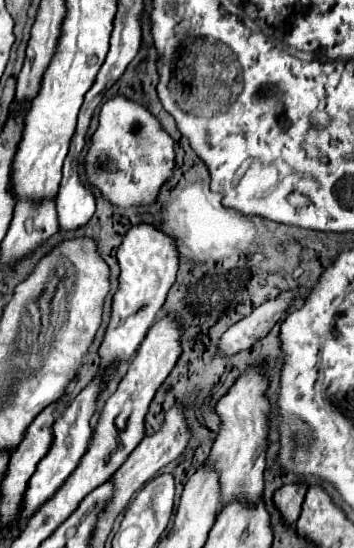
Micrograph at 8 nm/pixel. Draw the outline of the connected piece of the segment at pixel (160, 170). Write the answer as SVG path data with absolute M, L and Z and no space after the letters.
M115 97L109 99L99 113L99 127L93 135L93 147L87 153L87 177L89 183L99 187L103 195L117 207L135 207L135 205L149 205L157 199L157 193L161 185L173 175L175 167L175 151L173 151L173 139L161 129L157 119L145 109L139 107L139 103L127 99L127 97Z

